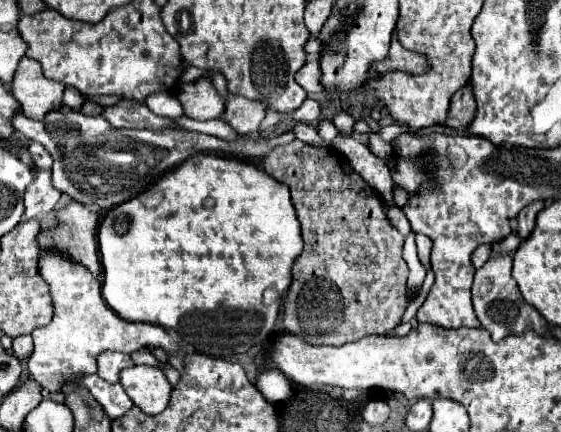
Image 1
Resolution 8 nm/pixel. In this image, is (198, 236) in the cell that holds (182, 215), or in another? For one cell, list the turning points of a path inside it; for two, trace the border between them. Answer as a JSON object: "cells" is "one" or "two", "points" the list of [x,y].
{"cells":"one","points":[[187,235]]}

